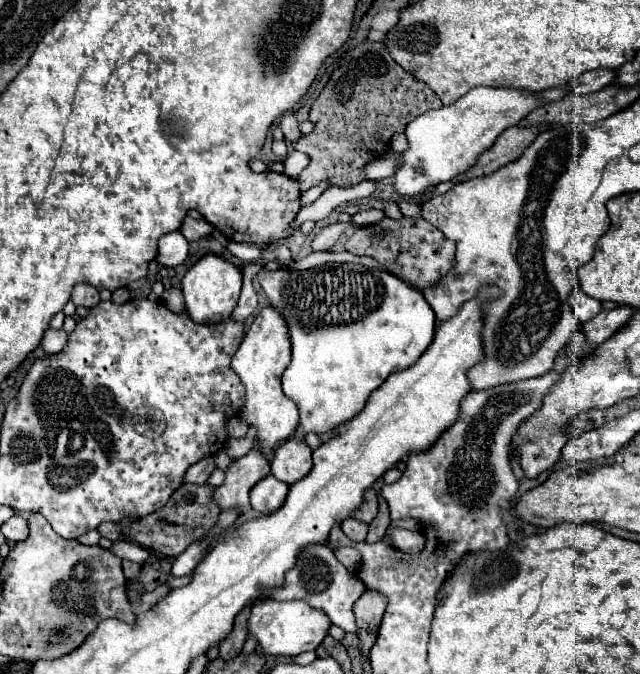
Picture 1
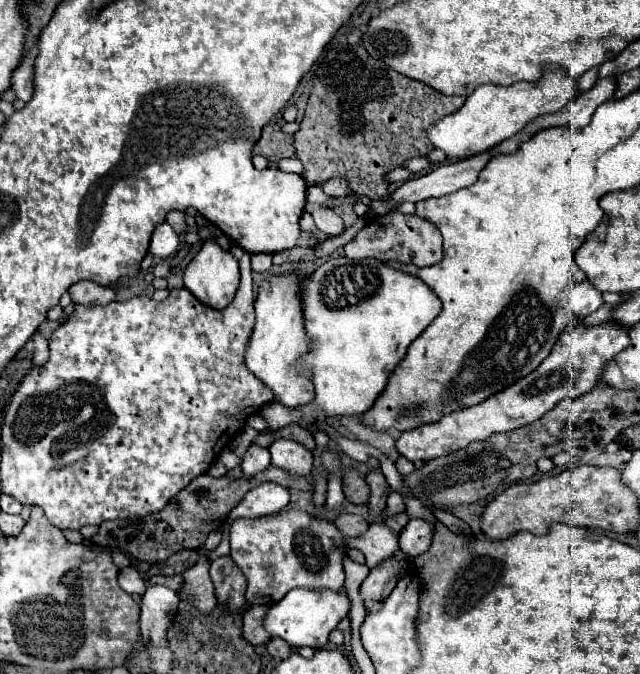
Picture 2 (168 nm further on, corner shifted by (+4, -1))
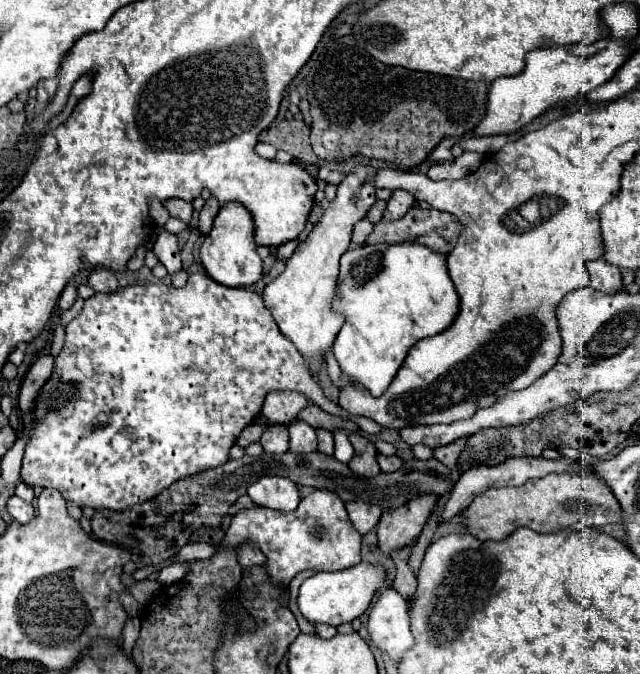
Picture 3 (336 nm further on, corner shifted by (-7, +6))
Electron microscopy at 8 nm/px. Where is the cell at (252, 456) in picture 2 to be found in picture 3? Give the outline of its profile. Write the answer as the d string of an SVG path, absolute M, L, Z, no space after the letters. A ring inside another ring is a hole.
M269 425L261 435L261 445L265 453L285 453L289 449L287 425Z

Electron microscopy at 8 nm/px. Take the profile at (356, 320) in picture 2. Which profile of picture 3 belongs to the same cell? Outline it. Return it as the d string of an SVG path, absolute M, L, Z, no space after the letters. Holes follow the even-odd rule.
M381 243L343 253L333 309L345 315L345 323L333 343L333 353L341 365L341 371L349 377L349 381L363 383L363 387L379 397L387 391L395 373L403 365L403 359L417 341L443 333L443 329L451 327L459 313L459 295L449 277L447 259L443 253L437 253L421 243Z

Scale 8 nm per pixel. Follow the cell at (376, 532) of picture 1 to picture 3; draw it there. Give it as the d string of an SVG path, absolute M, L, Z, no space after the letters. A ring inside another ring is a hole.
M377 455L377 463L379 463L379 467L381 467L381 471L397 471L401 465L403 465L403 461L397 457L397 455L391 455L391 457L387 457L387 455Z

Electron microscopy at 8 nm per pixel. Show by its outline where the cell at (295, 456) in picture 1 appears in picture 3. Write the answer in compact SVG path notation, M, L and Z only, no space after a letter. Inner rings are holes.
M293 419L289 423L289 437L291 437L291 453L313 453L317 451L317 435L311 425L305 421Z

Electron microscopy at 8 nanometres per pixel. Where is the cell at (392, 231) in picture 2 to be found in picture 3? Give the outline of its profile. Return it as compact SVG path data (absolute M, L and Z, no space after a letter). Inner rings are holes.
M411 207L407 211L407 215L399 221L379 221L373 229L373 233L367 237L367 245L379 245L379 243L403 243L403 241L415 241L415 243L423 243L427 247L431 247L433 251L441 251L441 253L449 253L455 245L459 235L463 233L463 225L461 221L457 221L455 215L445 213L445 211L437 211L437 209L419 209L419 207Z

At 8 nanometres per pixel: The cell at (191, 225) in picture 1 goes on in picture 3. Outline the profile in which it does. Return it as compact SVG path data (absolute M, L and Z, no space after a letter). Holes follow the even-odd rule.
M167 199L163 205L165 205L165 209L169 211L171 217L181 219L183 223L189 223L191 221L191 213L193 213L191 203L187 203L183 199Z

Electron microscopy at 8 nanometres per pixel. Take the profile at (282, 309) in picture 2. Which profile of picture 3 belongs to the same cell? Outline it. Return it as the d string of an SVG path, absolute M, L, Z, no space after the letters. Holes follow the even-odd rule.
M359 163L349 173L345 173L343 181L337 185L335 201L317 201L317 207L323 209L321 219L315 223L307 239L299 243L287 261L285 271L263 291L265 307L271 311L281 333L293 341L307 363L319 353L327 353L327 349L331 349L343 325L343 317L331 307L339 275L339 257L351 243L353 225L367 215L375 201L375 167Z

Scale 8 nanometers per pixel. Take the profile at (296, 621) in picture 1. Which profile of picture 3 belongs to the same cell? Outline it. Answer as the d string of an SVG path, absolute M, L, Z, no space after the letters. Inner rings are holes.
M365 561L351 569L315 573L307 581L303 581L299 589L299 609L311 623L327 623L333 627L337 627L339 623L351 623L369 609L375 593L385 583L385 577L387 571L383 565L373 565Z

